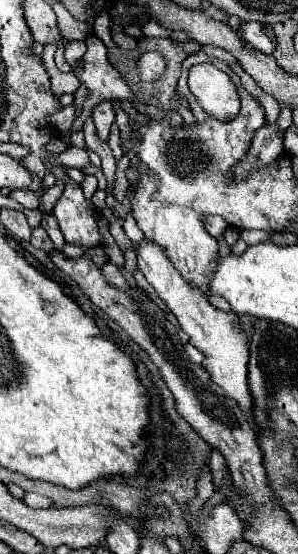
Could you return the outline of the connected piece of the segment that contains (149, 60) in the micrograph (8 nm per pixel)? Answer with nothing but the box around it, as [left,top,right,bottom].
[136,51,166,81]

